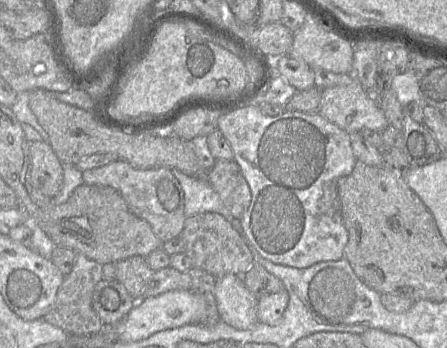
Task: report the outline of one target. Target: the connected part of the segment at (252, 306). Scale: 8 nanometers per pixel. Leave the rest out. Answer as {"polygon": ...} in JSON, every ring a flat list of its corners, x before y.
{"polygon":[[227,274,216,278,213,296,220,320,229,326,246,330,259,322,259,298,245,286,242,275]]}

